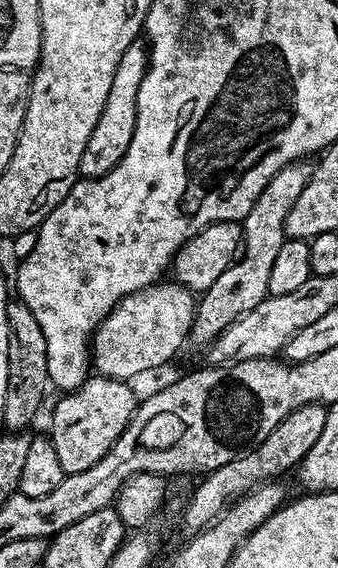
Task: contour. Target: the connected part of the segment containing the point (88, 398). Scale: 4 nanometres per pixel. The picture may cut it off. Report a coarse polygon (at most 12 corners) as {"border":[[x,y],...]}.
{"border":[[126,380],[64,392],[49,436],[64,474],[89,471],[135,413]]}

